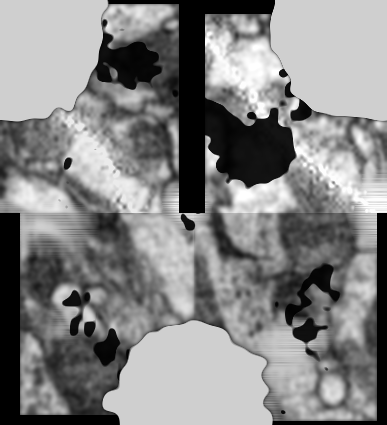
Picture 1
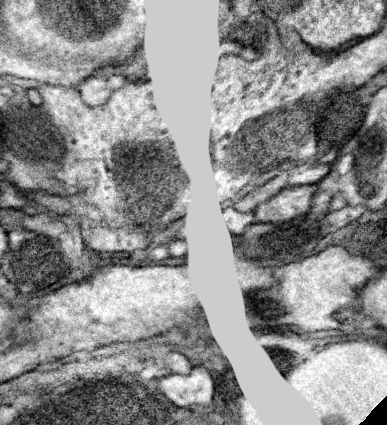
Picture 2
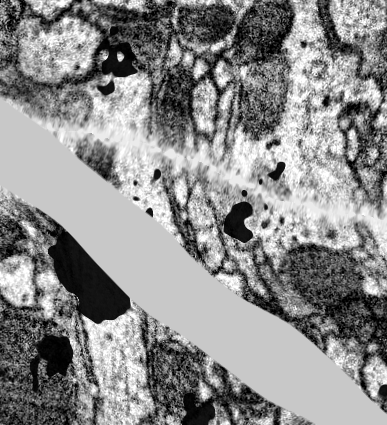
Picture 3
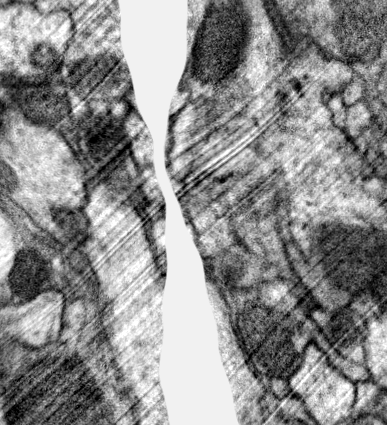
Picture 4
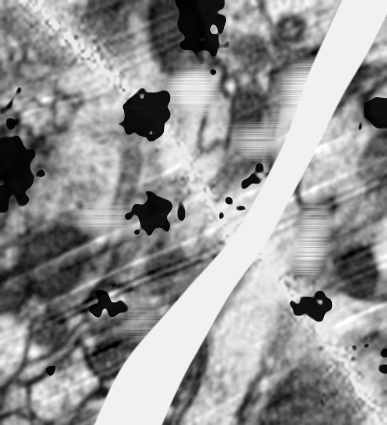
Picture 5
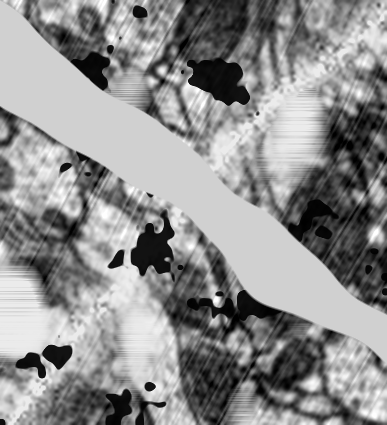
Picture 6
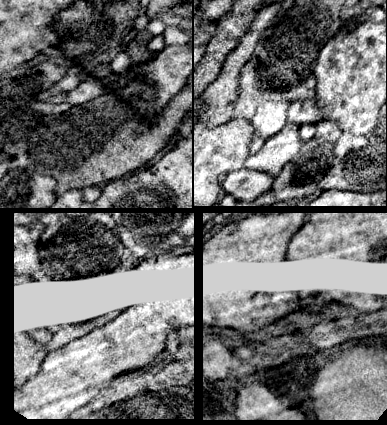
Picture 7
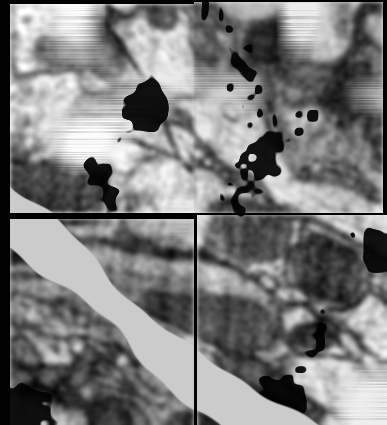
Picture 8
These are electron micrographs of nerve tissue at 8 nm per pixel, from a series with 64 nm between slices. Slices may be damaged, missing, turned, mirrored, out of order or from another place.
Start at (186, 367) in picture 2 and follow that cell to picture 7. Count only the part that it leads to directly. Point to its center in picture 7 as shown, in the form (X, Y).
(216, 359)

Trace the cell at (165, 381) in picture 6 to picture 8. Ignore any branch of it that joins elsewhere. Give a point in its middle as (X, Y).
(235, 133)

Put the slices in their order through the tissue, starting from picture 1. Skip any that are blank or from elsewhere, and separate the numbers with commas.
1, 2, 3, 4, 5, 6, 7, 8

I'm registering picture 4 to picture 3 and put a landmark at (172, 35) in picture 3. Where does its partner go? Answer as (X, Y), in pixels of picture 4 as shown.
(69, 94)

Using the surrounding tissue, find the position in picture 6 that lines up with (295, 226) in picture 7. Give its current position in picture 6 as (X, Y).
(87, 197)

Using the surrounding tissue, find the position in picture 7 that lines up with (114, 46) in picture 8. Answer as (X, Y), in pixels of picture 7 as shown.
(371, 183)

